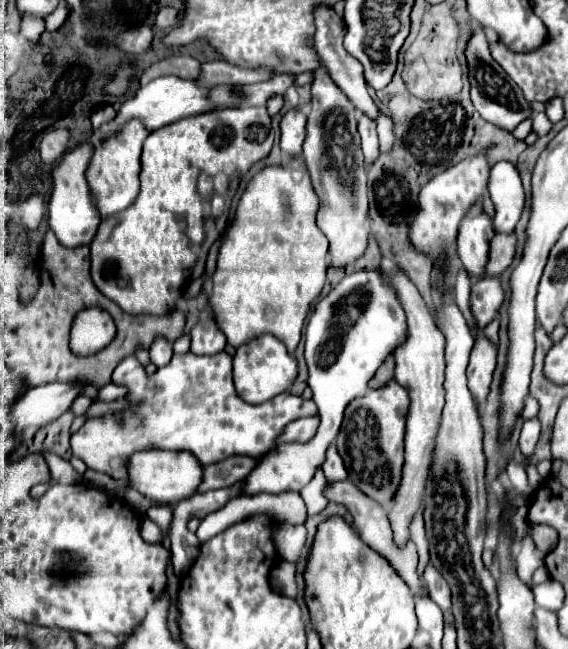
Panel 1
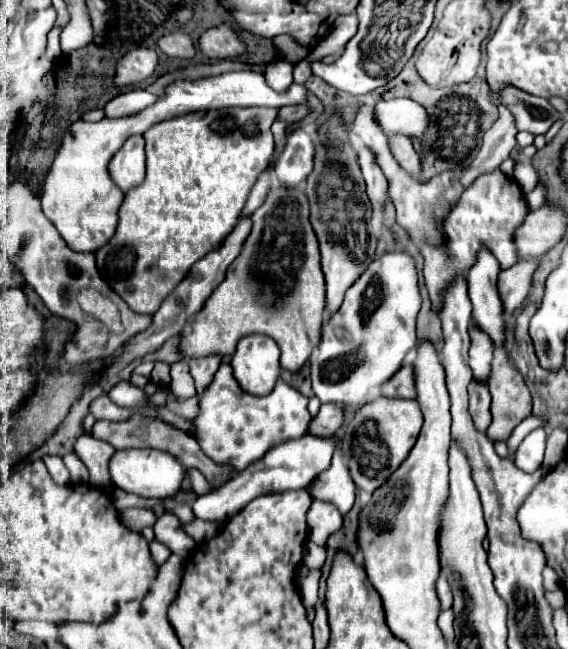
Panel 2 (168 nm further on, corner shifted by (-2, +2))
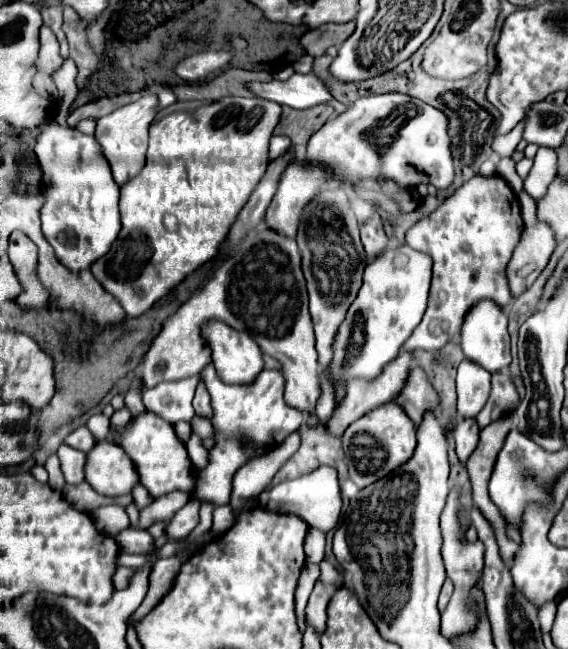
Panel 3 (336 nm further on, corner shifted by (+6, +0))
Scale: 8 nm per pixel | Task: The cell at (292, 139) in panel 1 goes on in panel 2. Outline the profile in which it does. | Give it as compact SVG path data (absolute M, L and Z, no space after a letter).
M300 128L292 130L288 144L278 158L276 176L284 188L300 188L314 170L314 146L308 134Z

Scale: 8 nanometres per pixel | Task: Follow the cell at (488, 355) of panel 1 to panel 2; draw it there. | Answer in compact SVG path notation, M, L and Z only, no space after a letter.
M470 382L470 416L478 432L486 432L490 426L490 390L480 382Z

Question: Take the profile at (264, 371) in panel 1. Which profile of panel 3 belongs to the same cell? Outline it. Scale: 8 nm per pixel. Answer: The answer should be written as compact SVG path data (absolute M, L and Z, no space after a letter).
M208 322L204 334L222 382L244 386L254 382L264 370L264 354L246 332L238 332L222 322Z

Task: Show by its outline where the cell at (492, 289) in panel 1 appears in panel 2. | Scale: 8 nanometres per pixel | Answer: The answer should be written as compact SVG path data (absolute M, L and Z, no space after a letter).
M520 260L512 268L500 272L498 292L506 316L512 316L520 306L524 306L532 286L532 274L536 272L536 268L538 268L538 260Z

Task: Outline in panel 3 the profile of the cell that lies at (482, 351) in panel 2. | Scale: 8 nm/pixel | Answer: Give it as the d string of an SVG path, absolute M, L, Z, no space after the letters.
M464 358L458 366L456 388L458 388L458 414L466 418L476 418L484 408L490 394L492 374L480 364Z

